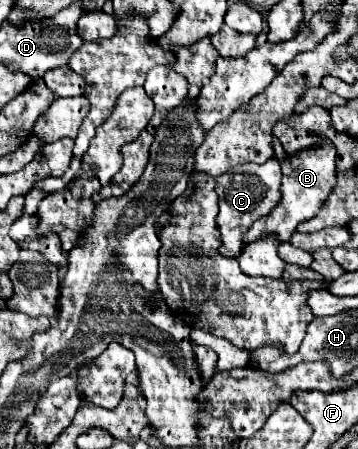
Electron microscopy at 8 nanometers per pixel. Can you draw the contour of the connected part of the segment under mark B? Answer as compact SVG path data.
M328 143L322 147L314 147L308 151L302 151L298 157L290 157L282 161L282 201L272 209L270 215L258 219L248 233L244 235L244 245L254 243L256 239L262 239L264 235L276 235L276 239L280 239L280 243L290 241L290 235L296 231L296 227L308 219L312 219L324 199L328 199L330 191L336 185L336 167L334 167L334 157L336 157L336 149Z

